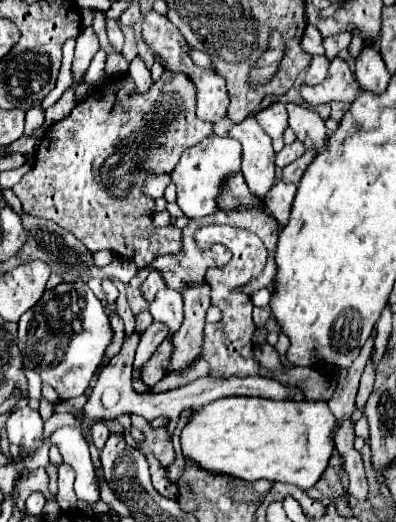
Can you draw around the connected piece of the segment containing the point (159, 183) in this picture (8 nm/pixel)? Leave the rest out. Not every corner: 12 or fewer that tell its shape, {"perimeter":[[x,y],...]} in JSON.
{"perimeter":[[149,173],[143,191],[157,199],[171,183],[169,175]]}

